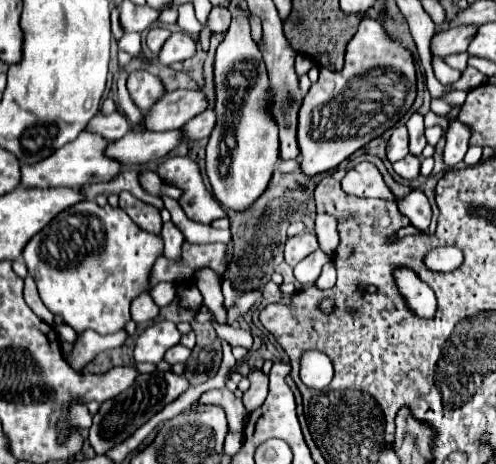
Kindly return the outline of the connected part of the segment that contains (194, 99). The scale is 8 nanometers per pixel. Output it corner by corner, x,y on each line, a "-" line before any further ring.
177,89
165,93
149,111
143,113
141,125
147,131
173,131
181,129
191,115
207,109
207,99
201,91

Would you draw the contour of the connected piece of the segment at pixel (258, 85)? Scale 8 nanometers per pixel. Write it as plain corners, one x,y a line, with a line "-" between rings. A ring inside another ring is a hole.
235,17
213,61
215,115
217,123
209,135
205,171
215,197
231,209
247,209
267,187
279,161
279,129
271,113
273,91
263,55
249,33
247,17

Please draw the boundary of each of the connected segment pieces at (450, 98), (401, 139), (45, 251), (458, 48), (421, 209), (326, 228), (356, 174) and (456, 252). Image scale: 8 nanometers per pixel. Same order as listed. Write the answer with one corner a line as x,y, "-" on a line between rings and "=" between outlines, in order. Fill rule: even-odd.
455,90
452,91
445,96
443,96
443,100
446,101
452,108
456,106
462,106
467,97
468,91
=
397,125
393,129
393,135
391,135
389,143
387,143
387,159
391,163
395,163
395,161
403,159
407,153
409,153
407,151
407,127
405,125
=
81,201
73,207
61,211
51,219
23,249
23,259
27,263
29,275
35,279
41,301
45,307
61,315
67,325
71,325
77,333
85,329
93,329
101,335
121,331
123,325
131,319
129,303
145,293
149,287
149,267
153,267
157,255
163,251
163,239
145,233
139,229
129,215
119,207
99,207
95,201
=
455,27
437,31
431,39
431,55
443,59
453,53
465,53
467,41
473,39
473,31
477,31
477,27
=
417,189
411,191
405,199
397,201
397,205
399,205
399,213
405,215
415,229
419,229
421,233
427,231
431,223
431,203
423,191
=
318,213
315,219
315,233
319,239
319,247
327,253
327,257
333,257
339,245
339,231
337,219
327,213
=
373,163
355,165
341,181
345,193
357,193
359,197
391,197
385,189
385,181
=
454,246
436,248
426,255
424,262
432,271
450,272
462,264
463,252

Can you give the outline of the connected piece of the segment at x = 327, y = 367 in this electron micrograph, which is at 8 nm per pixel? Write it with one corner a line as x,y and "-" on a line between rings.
309,351
301,357
301,381
311,389
325,389
333,379
333,365
327,355

